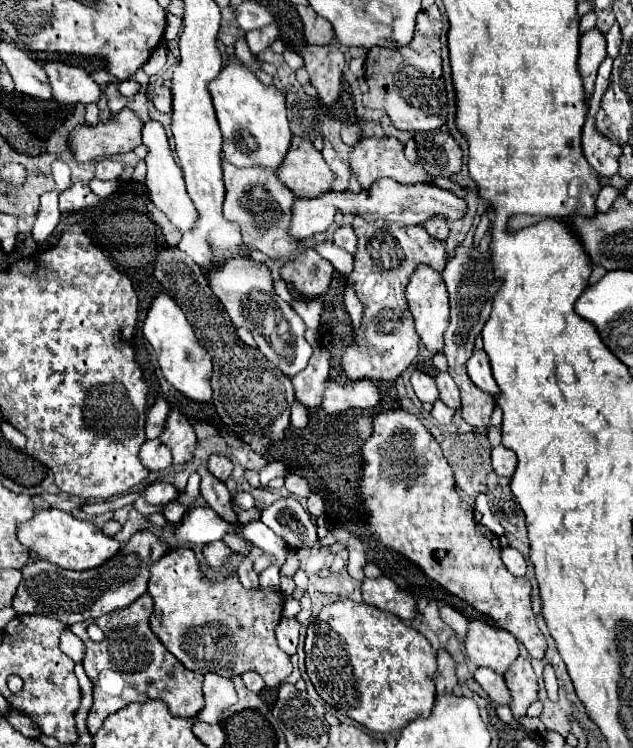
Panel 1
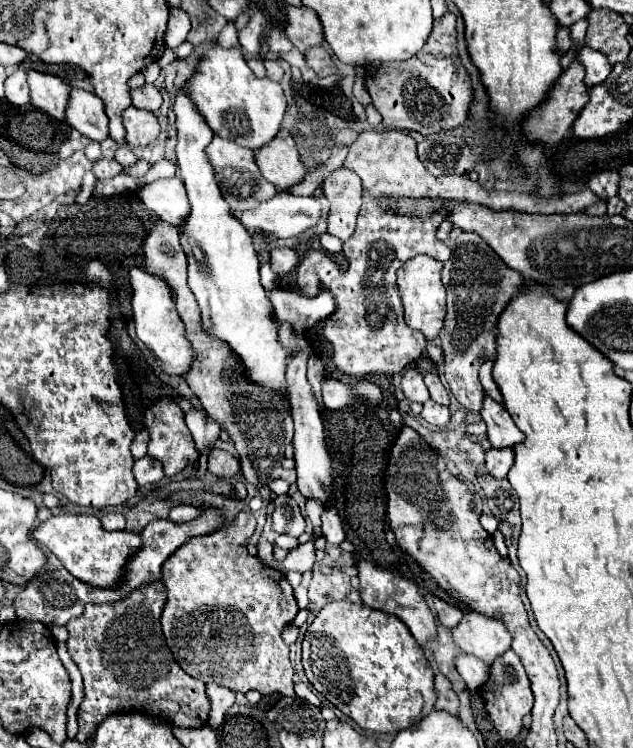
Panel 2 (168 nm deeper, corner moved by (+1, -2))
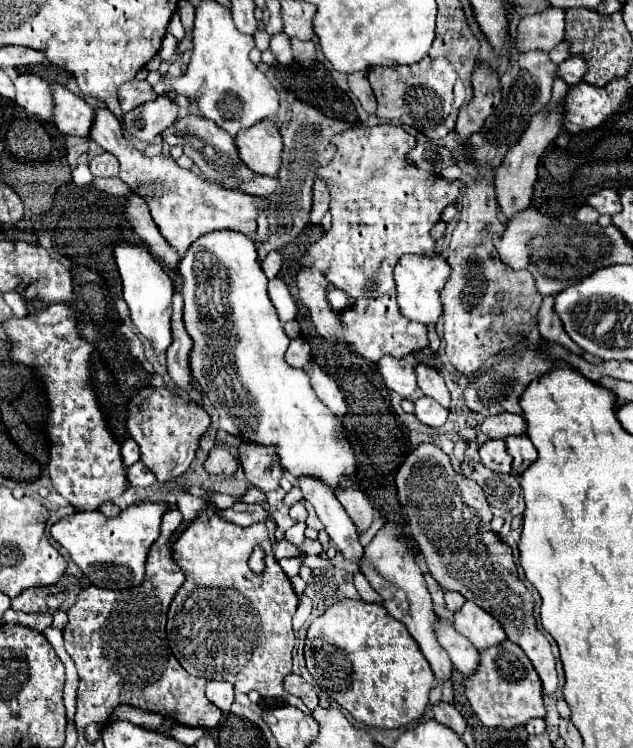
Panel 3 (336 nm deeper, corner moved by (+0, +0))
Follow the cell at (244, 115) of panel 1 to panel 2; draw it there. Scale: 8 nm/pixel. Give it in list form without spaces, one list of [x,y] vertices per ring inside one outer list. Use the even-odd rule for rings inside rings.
[[[213,47],[207,51],[191,79],[189,95],[215,135],[235,141],[251,151],[257,151],[275,139],[275,135],[281,131],[281,121],[287,109],[287,99],[281,85],[267,77],[257,79],[247,67],[241,49]]]

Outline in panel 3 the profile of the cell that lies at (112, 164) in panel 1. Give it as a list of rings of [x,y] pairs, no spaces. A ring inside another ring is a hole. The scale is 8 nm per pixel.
[[[102,153],[90,159],[90,171],[94,177],[118,177],[118,161],[112,153]]]

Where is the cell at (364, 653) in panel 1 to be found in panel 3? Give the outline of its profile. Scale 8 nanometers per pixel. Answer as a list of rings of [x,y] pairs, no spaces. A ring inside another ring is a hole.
[[[342,599],[328,607],[308,627],[304,657],[314,681],[368,727],[406,727],[426,711],[434,673],[406,627],[378,603]]]

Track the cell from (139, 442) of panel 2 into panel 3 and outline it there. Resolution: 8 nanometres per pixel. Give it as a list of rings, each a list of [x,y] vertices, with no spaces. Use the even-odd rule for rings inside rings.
[[[126,439],[126,441],[122,443],[120,455],[122,455],[122,463],[124,463],[126,467],[134,465],[134,463],[140,459],[140,449],[138,449],[136,441],[132,441],[132,439]]]

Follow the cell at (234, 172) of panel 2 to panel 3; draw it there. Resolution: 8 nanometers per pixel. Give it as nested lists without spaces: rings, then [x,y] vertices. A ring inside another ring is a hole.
[[[186,115],[184,119],[178,119],[172,127],[164,129],[162,139],[170,147],[172,145],[182,145],[184,153],[194,159],[194,163],[200,167],[202,175],[206,179],[218,179],[218,183],[222,187],[236,189],[240,183],[252,179],[252,171],[240,161],[240,157],[236,153],[234,139],[228,137],[228,133],[224,133],[222,129],[218,129],[214,125],[214,121],[210,121],[210,119],[204,119],[200,115]]]

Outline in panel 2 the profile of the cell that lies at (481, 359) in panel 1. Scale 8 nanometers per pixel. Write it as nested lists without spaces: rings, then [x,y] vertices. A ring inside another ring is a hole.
[[[485,395],[481,417],[487,423],[487,437],[491,441],[491,447],[513,447],[525,439],[523,431],[507,413],[505,405],[491,399],[489,395]]]

